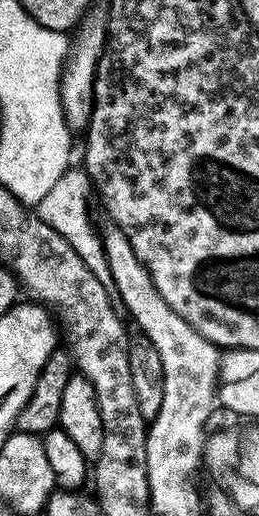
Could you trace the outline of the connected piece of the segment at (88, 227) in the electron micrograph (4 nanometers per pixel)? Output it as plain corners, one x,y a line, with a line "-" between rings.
68,167
67,172
61,174
61,178
57,178
57,183
49,189
49,194
45,194
45,198
41,198
37,211
46,224
53,226
53,230
57,230
57,234
61,234
61,238
65,238
65,242
69,242
69,246
73,246
73,250
77,250
81,262
85,262
85,266
89,266
89,270
93,270
95,277
101,278
101,286
111,290
114,289
115,283
113,274
109,270
109,262
105,258
103,238
97,228
95,232
95,224
91,221
93,185
86,171
82,167
75,167

